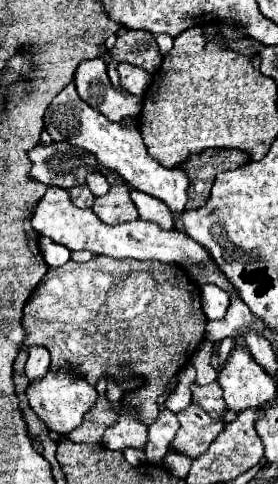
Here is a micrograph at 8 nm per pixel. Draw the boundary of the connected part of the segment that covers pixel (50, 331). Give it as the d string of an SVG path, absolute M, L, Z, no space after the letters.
M94 257L88 263L76 263L76 261L68 261L62 267L50 267L48 273L42 277L42 281L38 283L38 287L32 291L28 303L24 305L24 317L22 317L22 325L26 329L26 337L24 337L24 347L46 347L50 351L50 369L52 371L60 371L60 369L74 369L76 375L84 375L84 379L90 385L98 385L98 379L106 379L112 377L116 383L124 383L128 379L136 379L142 377L144 383L140 387L132 387L124 393L122 397L122 405L128 409L136 409L138 419L144 425L150 425L156 421L158 413L160 413L160 401L166 393L166 385L170 383L172 377L178 375L178 371L182 371L192 359L192 355L196 353L198 345L204 339L204 327L206 327L206 315L202 311L200 305L200 287L192 285L192 281L188 279L186 271L180 265L172 265L172 263L160 263L160 261L134 261L134 259L112 259L112 257Z

